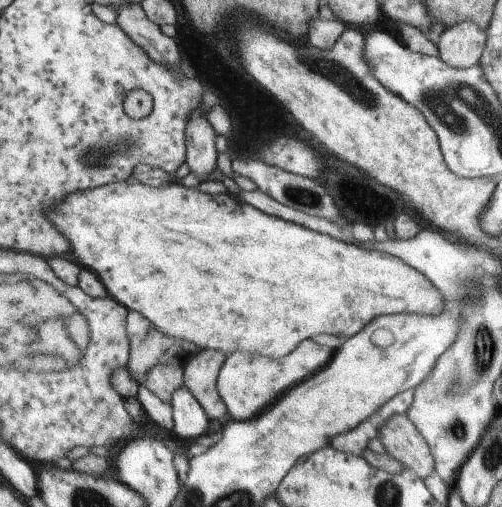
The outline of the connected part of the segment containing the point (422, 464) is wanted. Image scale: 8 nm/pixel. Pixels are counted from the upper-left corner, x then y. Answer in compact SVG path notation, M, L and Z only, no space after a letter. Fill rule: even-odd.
M408 414L388 419L379 428L379 441L386 452L420 478L436 474L435 455L423 433Z

